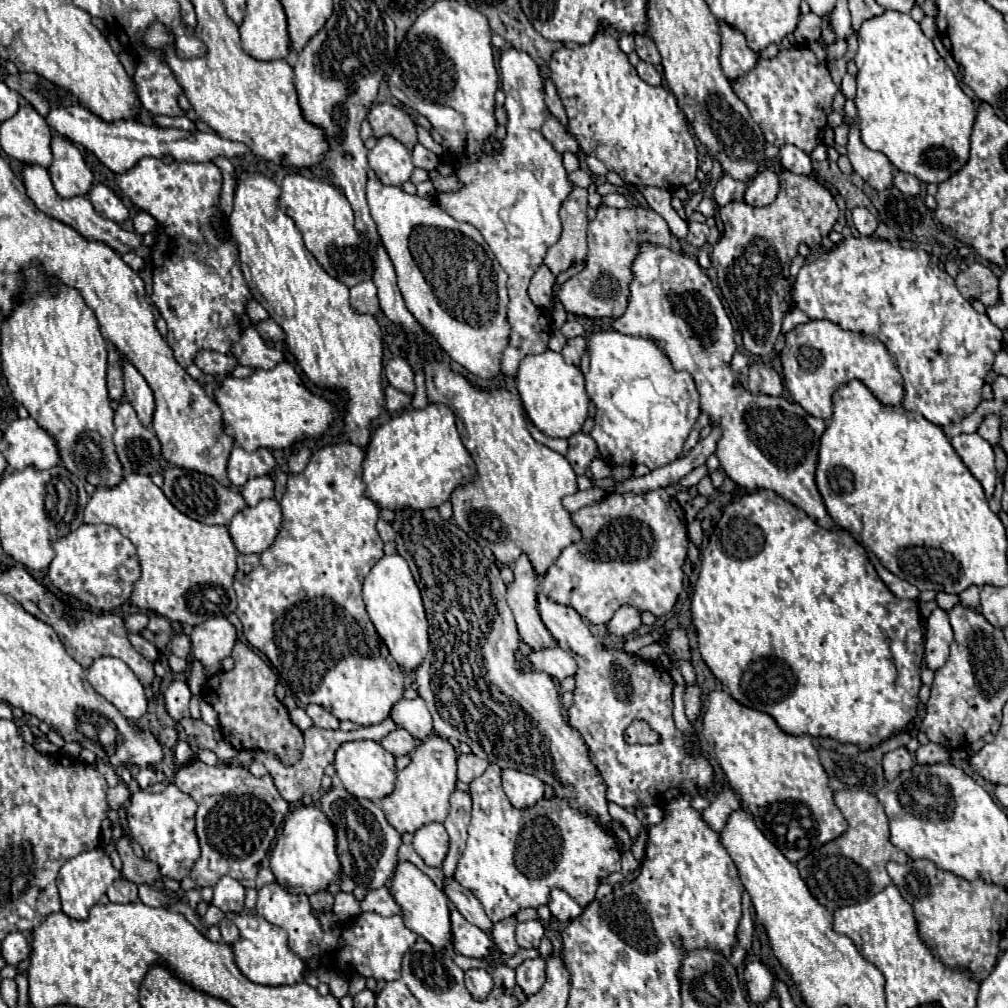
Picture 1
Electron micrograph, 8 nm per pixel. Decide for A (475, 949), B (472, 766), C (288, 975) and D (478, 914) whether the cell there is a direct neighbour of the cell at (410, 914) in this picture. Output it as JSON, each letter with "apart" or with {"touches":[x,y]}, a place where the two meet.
{"A":{"touches":[451,928]},"B":"apart","C":"apart","D":{"touches":[446,896]}}

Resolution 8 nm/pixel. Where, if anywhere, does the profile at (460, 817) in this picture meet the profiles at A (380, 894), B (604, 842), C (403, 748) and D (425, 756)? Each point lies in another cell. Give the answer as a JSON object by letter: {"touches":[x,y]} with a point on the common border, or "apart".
{"A":"apart","B":{"touches":[466,833]},"C":"apart","D":{"touches":[450,806]}}

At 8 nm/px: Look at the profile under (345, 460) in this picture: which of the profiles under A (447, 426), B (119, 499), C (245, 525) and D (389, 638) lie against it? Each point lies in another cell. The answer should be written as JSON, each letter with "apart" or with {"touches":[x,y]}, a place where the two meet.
{"A":{"touches":[365,482]},"B":{"touches":[235,595]},"C":{"touches":[277,532]},"D":{"touches":[373,623]}}

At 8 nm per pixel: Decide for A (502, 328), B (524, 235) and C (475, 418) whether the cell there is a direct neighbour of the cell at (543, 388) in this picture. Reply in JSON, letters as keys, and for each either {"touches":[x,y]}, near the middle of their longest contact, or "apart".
{"A":"apart","B":{"touches":[525,357]},"C":{"touches":[521,404]}}

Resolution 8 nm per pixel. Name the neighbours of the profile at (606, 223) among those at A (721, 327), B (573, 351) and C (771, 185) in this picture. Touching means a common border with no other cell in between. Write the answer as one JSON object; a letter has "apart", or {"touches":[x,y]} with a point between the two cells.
{"A":{"touches":[631,270]},"B":"apart","C":"apart"}

